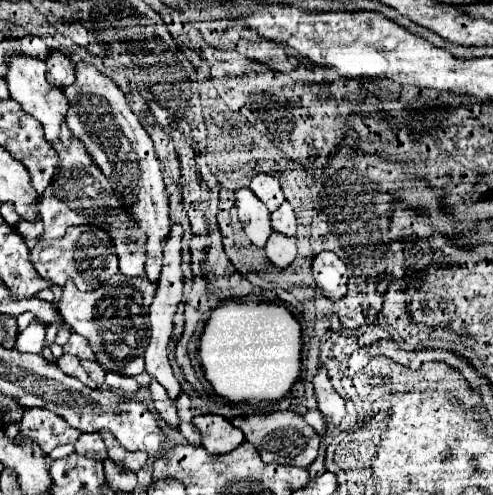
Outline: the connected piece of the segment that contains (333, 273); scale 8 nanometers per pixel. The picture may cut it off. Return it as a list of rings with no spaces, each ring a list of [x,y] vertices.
[[[320,252],[312,262],[312,274],[316,286],[320,286],[322,294],[330,300],[338,300],[346,294],[348,268],[334,252]]]

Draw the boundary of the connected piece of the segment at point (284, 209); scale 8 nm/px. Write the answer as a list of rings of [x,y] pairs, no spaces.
[[[284,200],[284,204],[280,204],[280,208],[272,212],[272,226],[276,232],[284,232],[286,236],[296,234],[296,218],[288,200]]]

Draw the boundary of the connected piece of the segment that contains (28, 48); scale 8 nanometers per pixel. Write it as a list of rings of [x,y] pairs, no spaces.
[[[24,36],[24,38],[20,38],[14,44],[14,50],[16,52],[24,52],[24,54],[34,56],[34,58],[40,58],[40,60],[46,60],[48,54],[50,54],[50,48],[44,46],[36,36]]]

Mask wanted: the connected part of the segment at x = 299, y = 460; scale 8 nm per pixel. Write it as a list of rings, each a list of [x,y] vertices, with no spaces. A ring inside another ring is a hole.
[[[282,410],[282,412],[270,412],[270,414],[236,416],[236,418],[232,418],[232,424],[244,432],[246,442],[256,446],[256,450],[260,452],[260,458],[264,462],[276,462],[276,464],[284,464],[284,466],[306,468],[314,462],[314,458],[318,454],[320,436],[296,412]]]

